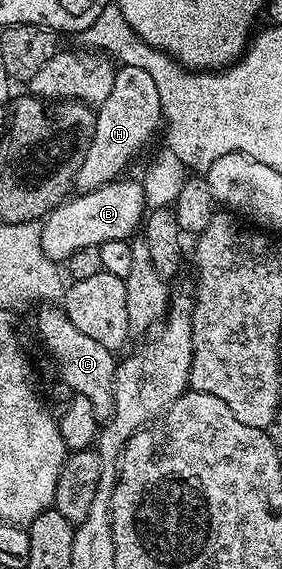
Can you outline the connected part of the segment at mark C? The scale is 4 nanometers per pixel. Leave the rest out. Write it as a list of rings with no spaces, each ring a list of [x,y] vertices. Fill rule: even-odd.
[[[41,306],[38,308],[41,309],[37,312],[37,328],[41,331],[46,346],[53,351],[53,356],[57,359],[57,368],[61,371],[66,386],[70,388],[68,391],[87,397],[91,401],[98,421],[108,420],[113,415],[115,402],[113,383],[117,377],[119,363],[118,357],[113,357],[116,356],[114,349],[102,346],[99,342],[94,342],[89,335],[82,334],[60,307]]]

